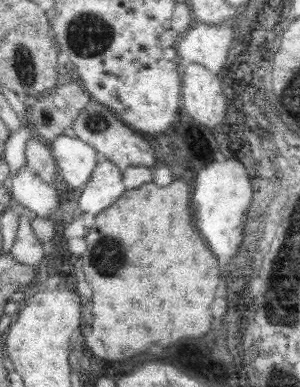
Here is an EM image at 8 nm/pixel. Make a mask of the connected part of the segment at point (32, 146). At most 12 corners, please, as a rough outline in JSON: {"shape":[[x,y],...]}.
{"shape":[[38,136],[25,144],[28,167],[46,183],[58,173],[50,145]]}

